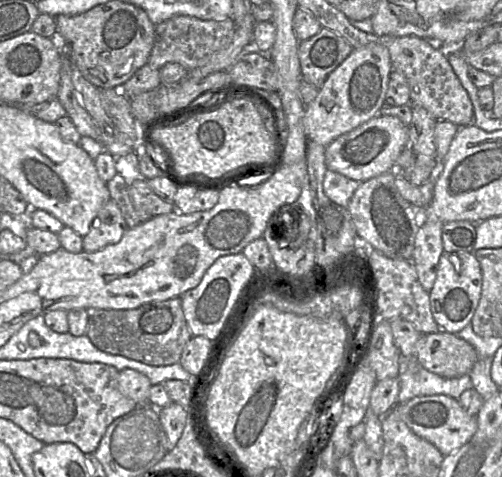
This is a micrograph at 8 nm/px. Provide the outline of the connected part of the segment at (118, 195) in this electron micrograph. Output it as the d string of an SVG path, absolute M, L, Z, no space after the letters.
M117 173L107 182L107 187L111 199L120 208L128 228L175 210L174 203L166 202L156 195L146 179L139 178L132 184L127 184L123 176Z

